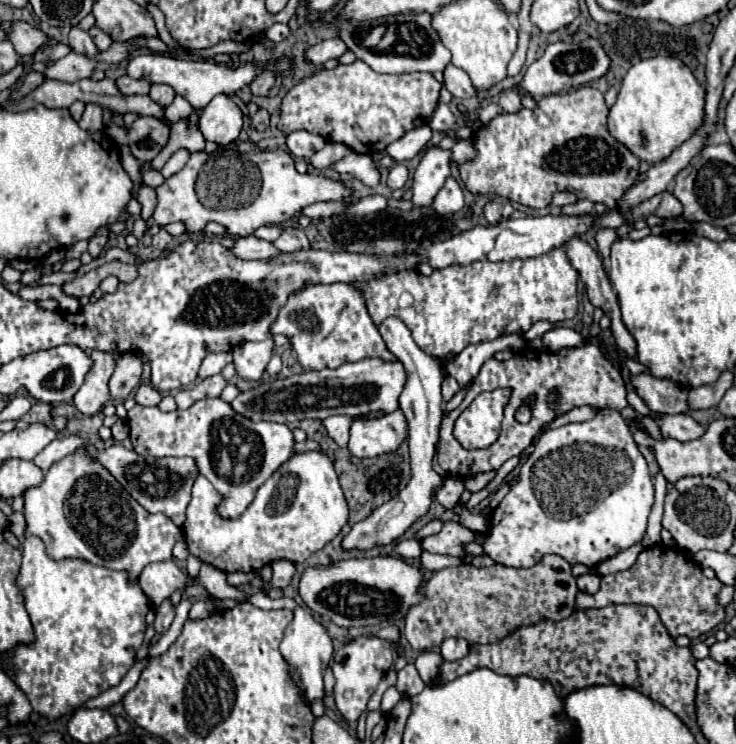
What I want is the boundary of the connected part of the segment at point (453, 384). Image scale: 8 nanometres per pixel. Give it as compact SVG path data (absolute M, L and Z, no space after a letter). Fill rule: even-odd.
M446 376L444 378L444 384L442 384L442 394L444 394L444 402L448 402L448 400L452 400L452 396L456 394L460 390L460 386L458 386L458 382L452 378L452 376Z

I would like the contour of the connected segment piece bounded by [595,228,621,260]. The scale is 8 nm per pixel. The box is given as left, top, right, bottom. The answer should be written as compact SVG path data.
M598 228L595 236L595 240L598 246L598 253L600 257L605 260L609 258L612 244L621 237L616 234L614 229L612 229L612 231L604 231L602 229L611 229L611 228Z

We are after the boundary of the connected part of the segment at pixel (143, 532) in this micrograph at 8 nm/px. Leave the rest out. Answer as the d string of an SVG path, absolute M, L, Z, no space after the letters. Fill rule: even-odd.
M82 450L66 456L56 462L40 486L28 488L24 492L24 516L26 516L26 534L42 538L46 544L48 556L52 560L64 558L82 558L94 566L104 566L110 570L120 570L128 574L128 582L136 582L140 572L148 562L164 562L172 558L172 546L176 544L178 528L164 514L146 512L116 480L106 468L98 462L84 456Z

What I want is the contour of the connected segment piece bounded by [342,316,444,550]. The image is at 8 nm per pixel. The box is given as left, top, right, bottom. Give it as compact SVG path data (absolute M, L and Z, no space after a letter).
M390 316L384 320L384 324L378 324L378 330L388 346L388 350L404 364L408 372L408 382L400 394L400 410L408 418L408 446L410 446L410 466L412 466L412 480L408 486L394 496L390 502L376 508L366 520L352 526L350 534L344 538L344 548L372 548L376 544L392 544L402 536L402 532L425 515L430 508L432 492L442 484L442 478L432 470L432 458L436 454L438 444L438 432L442 422L442 394L440 384L444 370L438 364L436 358L424 354L416 342L412 340L406 324L402 320L396 320L396 316Z

